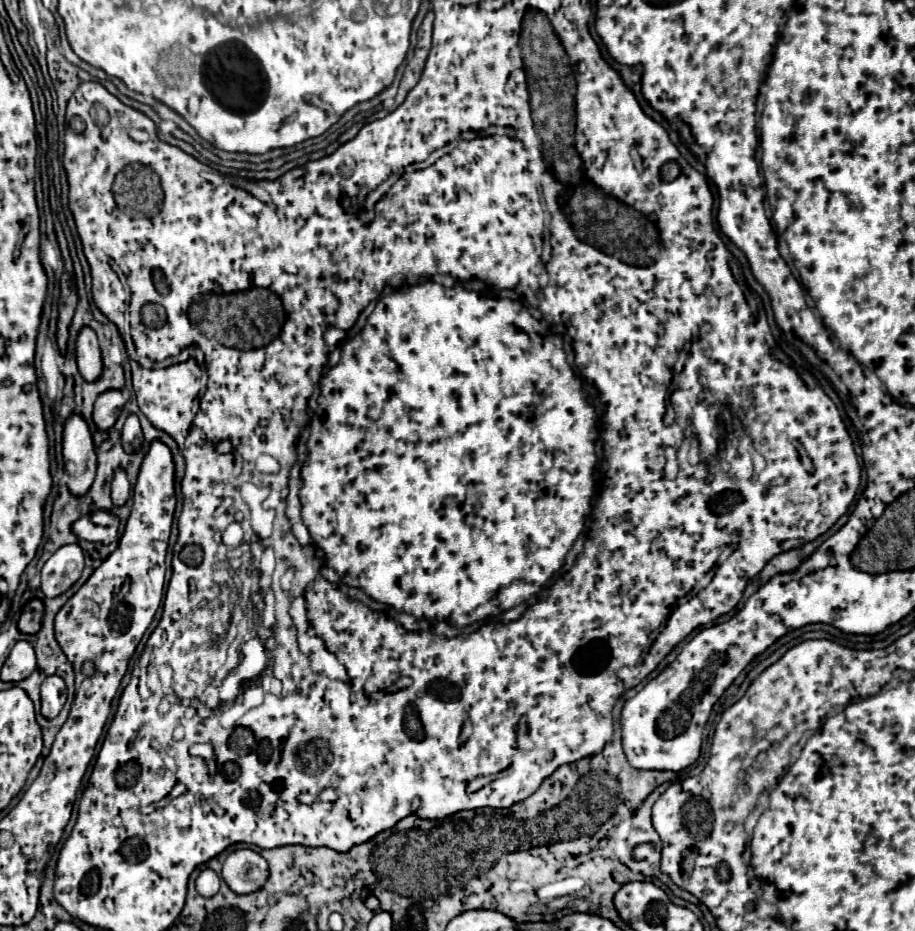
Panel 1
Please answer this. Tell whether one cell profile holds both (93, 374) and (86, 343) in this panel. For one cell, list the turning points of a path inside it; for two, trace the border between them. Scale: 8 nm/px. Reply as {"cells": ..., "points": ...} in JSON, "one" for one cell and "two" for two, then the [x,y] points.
{"cells":"one","points":[[88,359]]}

